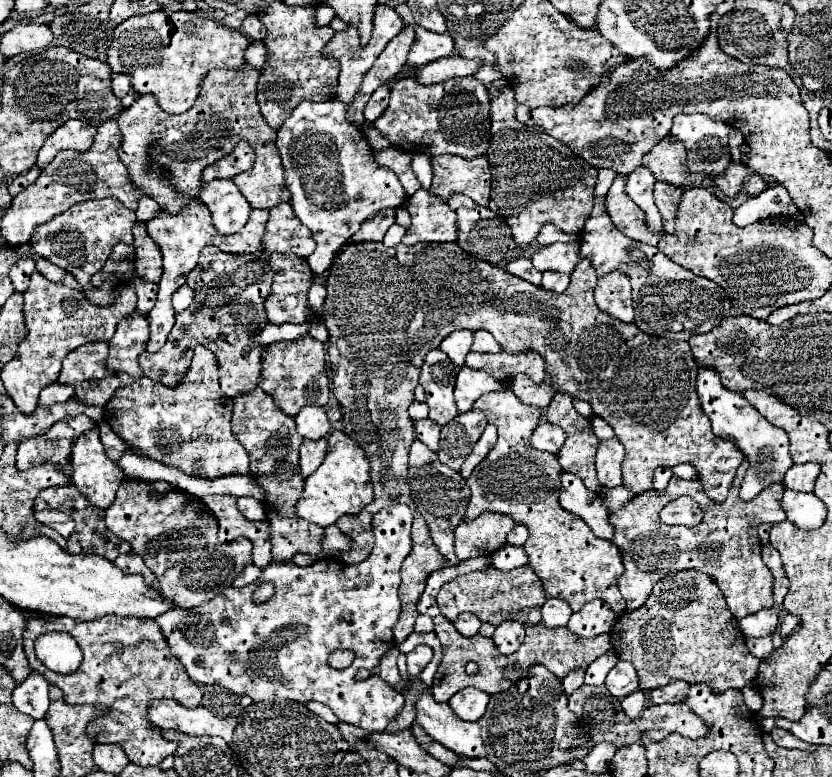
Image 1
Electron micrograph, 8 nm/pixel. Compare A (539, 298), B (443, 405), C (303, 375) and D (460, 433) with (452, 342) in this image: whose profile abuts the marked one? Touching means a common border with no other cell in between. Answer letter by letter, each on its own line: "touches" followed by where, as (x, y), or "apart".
A: touches (452, 332)
B: touches (448, 357)
C: apart
D: apart

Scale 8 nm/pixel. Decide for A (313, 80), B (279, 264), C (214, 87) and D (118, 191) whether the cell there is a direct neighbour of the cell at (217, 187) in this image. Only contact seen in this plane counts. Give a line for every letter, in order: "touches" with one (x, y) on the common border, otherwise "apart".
A: apart
B: apart
C: touches (241, 193)
D: apart

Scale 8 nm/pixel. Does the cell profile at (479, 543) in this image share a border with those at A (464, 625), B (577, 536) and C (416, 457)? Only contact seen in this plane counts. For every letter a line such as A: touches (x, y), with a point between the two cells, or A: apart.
A: apart
B: touches (492, 511)
C: touches (454, 541)

